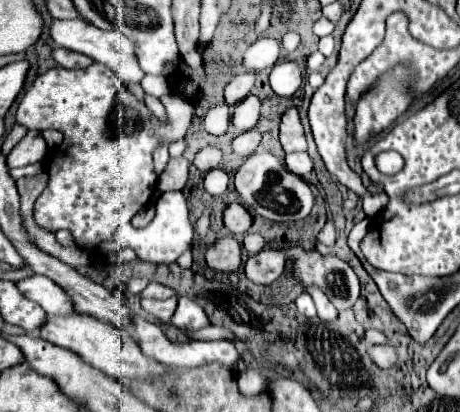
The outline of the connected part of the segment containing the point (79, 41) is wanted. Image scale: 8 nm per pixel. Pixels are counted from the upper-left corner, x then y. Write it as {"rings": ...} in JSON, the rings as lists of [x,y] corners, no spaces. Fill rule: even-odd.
{"rings":[[[51,18],[49,36],[55,42],[55,46],[63,46],[67,50],[73,50],[73,52],[79,52],[79,54],[87,54],[91,60],[109,66],[119,76],[119,80],[123,84],[139,82],[143,78],[143,70],[137,64],[137,58],[135,58],[135,52],[133,52],[133,44],[121,32],[99,30],[93,24],[85,24],[85,20],[57,20],[57,18]]]}

